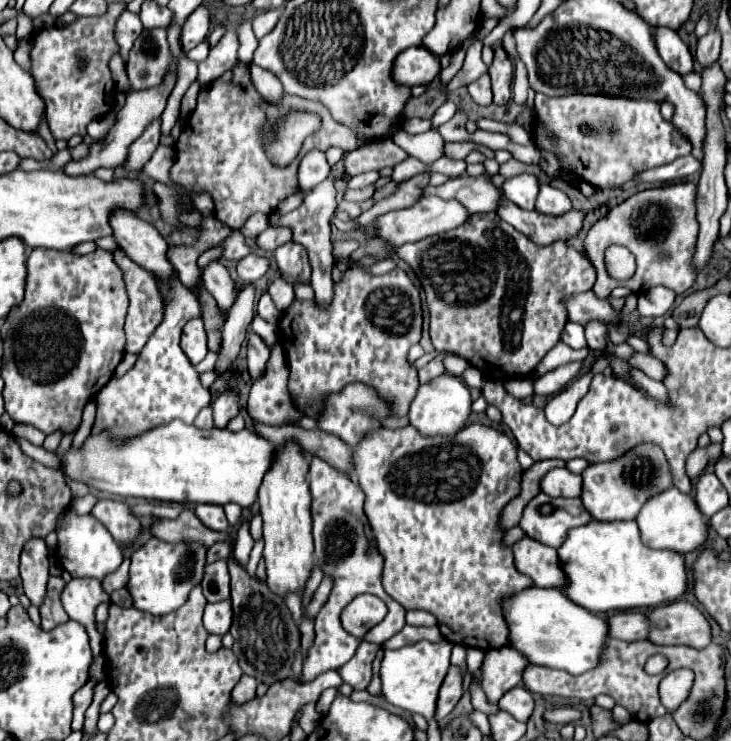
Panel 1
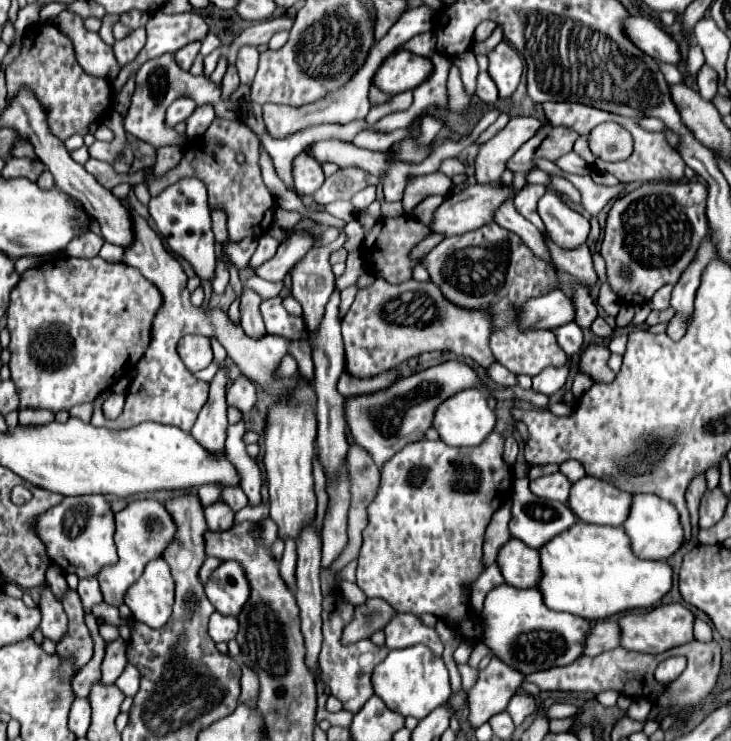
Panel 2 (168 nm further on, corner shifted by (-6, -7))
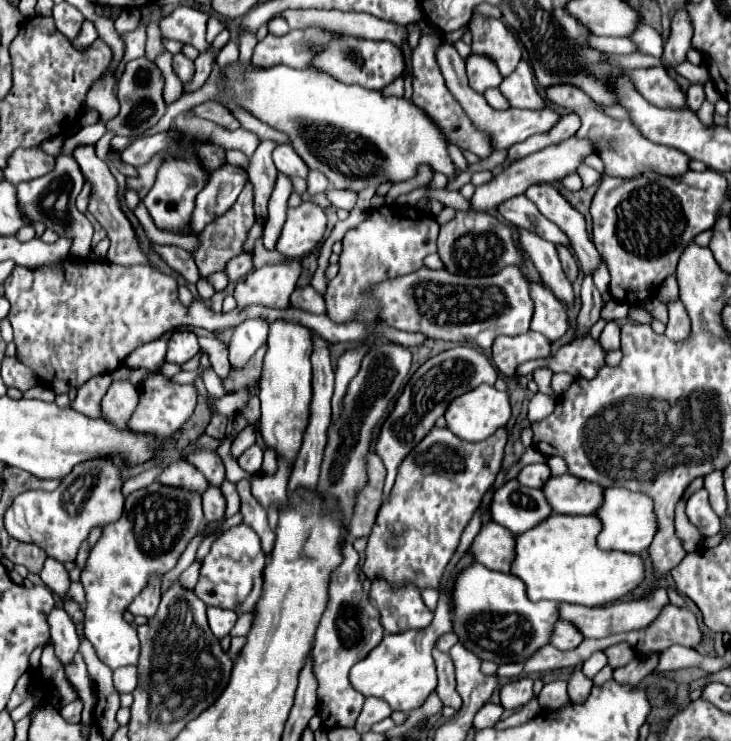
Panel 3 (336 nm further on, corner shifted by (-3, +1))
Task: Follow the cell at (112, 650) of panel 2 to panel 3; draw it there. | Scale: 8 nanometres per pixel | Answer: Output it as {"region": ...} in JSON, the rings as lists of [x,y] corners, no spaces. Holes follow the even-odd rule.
{"region":[[[154,481],[152,485],[130,493],[122,517],[102,531],[80,581],[86,591],[84,633],[94,645],[98,659],[110,669],[138,663],[140,641],[136,631],[122,619],[122,613],[128,609],[132,599],[140,595],[152,573],[164,575],[178,563],[190,539],[198,533],[200,521],[202,507],[196,495]]]}

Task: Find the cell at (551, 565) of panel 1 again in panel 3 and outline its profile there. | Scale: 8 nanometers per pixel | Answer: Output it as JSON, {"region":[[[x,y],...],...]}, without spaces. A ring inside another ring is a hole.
{"region":[[[490,521],[482,525],[480,533],[472,543],[472,553],[476,563],[486,565],[488,569],[510,573],[510,567],[516,559],[516,535],[506,527]]]}

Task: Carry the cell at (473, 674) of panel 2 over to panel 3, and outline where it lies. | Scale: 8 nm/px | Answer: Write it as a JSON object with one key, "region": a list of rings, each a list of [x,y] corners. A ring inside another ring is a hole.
{"region":[[[444,633],[436,641],[435,645],[440,651],[448,652],[459,641],[454,633]]]}

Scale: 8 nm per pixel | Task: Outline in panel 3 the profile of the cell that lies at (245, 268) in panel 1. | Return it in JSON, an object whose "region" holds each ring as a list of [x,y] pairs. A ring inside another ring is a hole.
{"region":[[[302,203],[296,209],[288,209],[288,219],[276,243],[276,251],[284,257],[300,257],[310,253],[322,239],[326,229],[326,215],[312,203]]]}

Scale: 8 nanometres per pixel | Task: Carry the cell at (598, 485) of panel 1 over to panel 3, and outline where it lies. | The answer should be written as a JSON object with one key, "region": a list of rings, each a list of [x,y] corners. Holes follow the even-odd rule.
{"region":[[[560,475],[548,479],[542,487],[556,513],[594,515],[604,503],[604,489],[598,483],[578,479],[574,475]]]}

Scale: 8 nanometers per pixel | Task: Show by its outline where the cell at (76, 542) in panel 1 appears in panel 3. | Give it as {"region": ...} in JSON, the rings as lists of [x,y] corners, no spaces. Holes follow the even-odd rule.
{"region":[[[80,463],[80,467],[72,469],[72,473],[60,481],[56,491],[26,491],[18,495],[6,511],[6,529],[24,543],[36,543],[48,557],[60,563],[74,561],[80,545],[90,537],[94,527],[106,527],[120,519],[124,511],[120,487],[120,469],[112,467],[112,463]]]}

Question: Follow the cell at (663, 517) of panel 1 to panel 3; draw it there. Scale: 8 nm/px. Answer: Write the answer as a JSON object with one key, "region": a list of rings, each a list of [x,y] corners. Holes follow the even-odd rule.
{"region":[[[610,487],[604,489],[604,507],[596,513],[604,523],[600,533],[600,547],[604,549],[618,549],[628,553],[642,553],[650,547],[658,533],[658,517],[654,511],[654,501],[644,493],[632,493],[630,489]]]}

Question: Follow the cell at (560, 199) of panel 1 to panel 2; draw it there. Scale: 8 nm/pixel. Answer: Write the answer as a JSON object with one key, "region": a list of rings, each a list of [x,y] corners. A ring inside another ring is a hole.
{"region":[[[547,191],[539,203],[539,217],[543,219],[551,239],[563,249],[575,249],[585,243],[589,235],[589,221],[567,207],[555,191]]]}

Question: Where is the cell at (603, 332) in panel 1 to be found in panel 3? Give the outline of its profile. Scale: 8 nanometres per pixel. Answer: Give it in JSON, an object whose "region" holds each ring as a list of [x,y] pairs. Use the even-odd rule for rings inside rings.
{"region":[[[558,245],[558,253],[560,253],[562,269],[564,269],[564,273],[568,275],[568,281],[574,283],[576,277],[578,277],[578,273],[580,273],[580,269],[578,269],[578,261],[574,259],[574,255],[572,255],[564,245]]]}

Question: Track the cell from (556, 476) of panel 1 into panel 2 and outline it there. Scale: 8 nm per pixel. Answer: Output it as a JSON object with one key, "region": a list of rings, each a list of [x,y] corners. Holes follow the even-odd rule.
{"region":[[[553,473],[553,475],[543,475],[531,481],[531,491],[539,497],[553,499],[553,501],[567,501],[569,497],[571,483],[563,473]]]}

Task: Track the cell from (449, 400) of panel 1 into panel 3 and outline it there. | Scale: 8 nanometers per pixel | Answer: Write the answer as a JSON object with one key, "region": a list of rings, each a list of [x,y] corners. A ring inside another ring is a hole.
{"region":[[[478,385],[476,389],[470,389],[464,395],[452,399],[444,417],[446,417],[446,427],[454,435],[460,435],[460,439],[482,441],[482,439],[490,437],[498,427],[504,427],[510,419],[510,413],[512,413],[512,409],[510,409],[508,393],[502,393],[490,385]]]}

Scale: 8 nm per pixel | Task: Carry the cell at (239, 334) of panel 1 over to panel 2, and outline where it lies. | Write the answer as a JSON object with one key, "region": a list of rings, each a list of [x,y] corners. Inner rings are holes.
{"region":[[[219,369],[211,381],[209,399],[203,405],[191,435],[197,443],[203,443],[207,451],[225,451],[225,431],[227,431],[227,401],[225,401],[225,385],[227,385],[229,369]]]}

